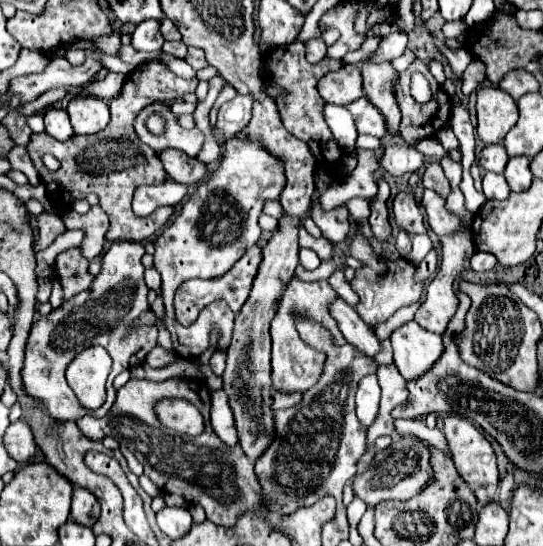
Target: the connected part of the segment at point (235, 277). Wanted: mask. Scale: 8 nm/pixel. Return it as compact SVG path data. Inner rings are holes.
M254 245L254 247L250 247L250 249L242 255L242 259L238 259L238 263L234 263L234 267L232 267L226 275L222 275L222 277L218 277L218 279L208 279L208 281L200 281L200 279L184 281L184 283L178 287L176 295L174 295L174 311L176 311L178 323L184 325L184 327L190 327L190 325L198 319L198 313L200 313L204 307L216 301L216 299L224 299L224 301L232 307L232 311L238 313L240 307L244 305L248 293L250 293L252 279L254 279L254 275L256 275L256 269L258 269L260 261L262 261L260 247Z

